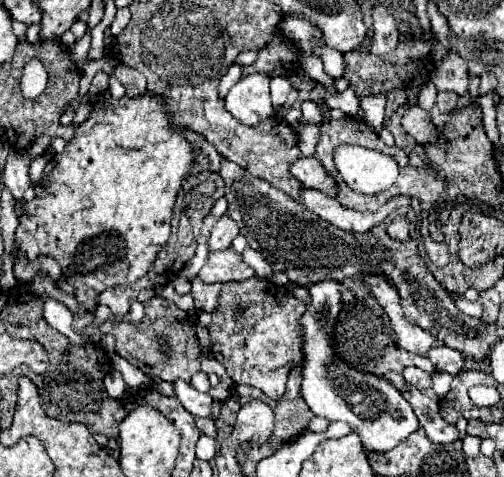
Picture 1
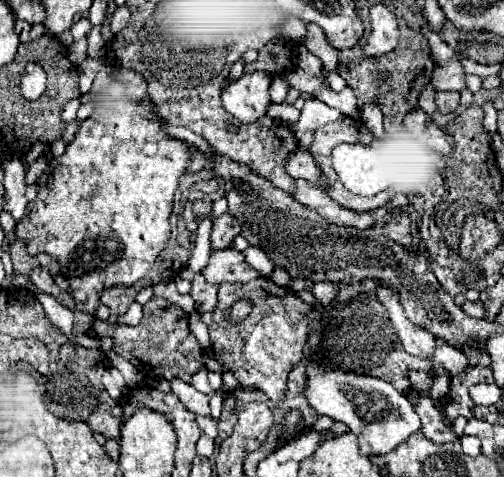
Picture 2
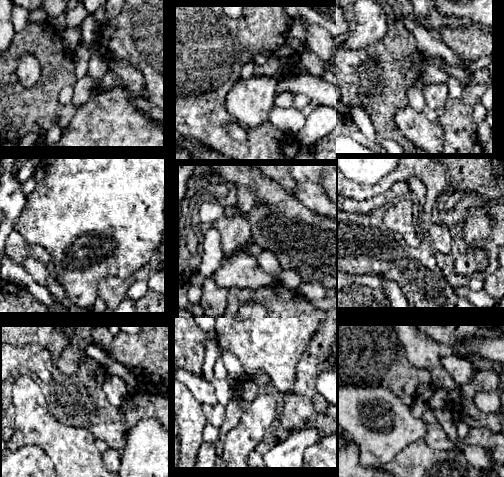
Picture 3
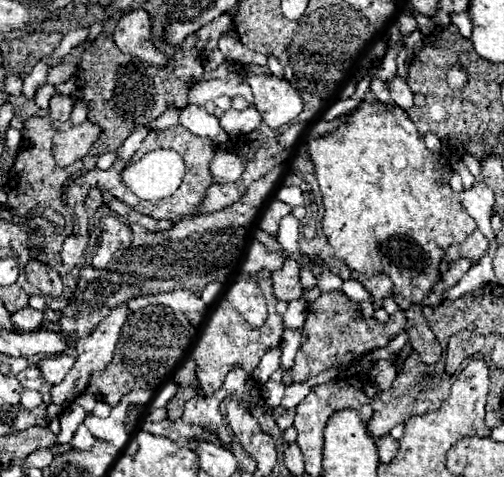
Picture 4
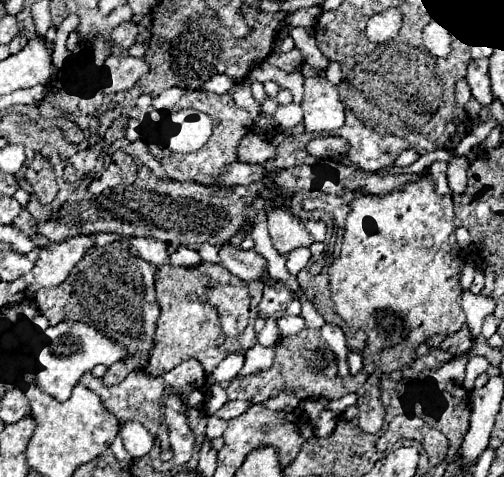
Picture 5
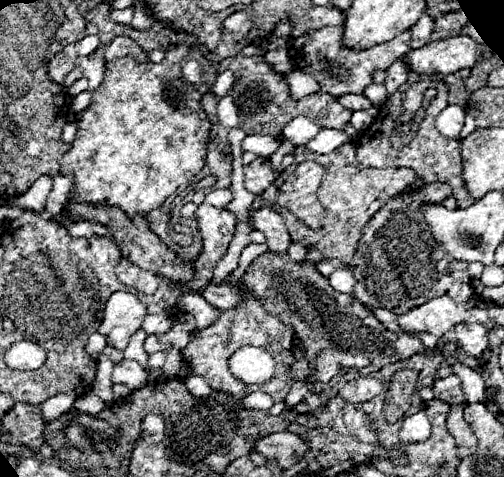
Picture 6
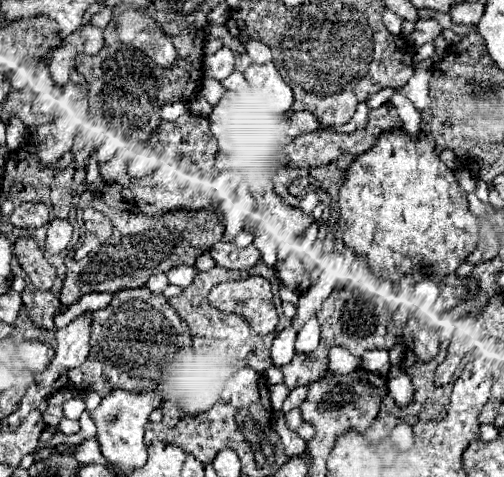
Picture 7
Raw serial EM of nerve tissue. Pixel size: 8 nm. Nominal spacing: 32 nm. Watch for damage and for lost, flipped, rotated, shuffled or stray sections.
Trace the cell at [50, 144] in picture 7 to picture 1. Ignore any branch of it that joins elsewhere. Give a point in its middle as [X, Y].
[417, 123]

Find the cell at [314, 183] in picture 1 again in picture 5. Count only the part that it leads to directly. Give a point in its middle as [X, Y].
[251, 149]

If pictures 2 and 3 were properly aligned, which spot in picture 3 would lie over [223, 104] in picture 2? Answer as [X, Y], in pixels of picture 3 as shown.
[230, 110]

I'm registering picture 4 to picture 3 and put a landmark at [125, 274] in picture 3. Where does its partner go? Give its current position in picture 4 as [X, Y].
[364, 274]

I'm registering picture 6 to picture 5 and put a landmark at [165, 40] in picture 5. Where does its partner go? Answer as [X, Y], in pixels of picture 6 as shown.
[226, 453]

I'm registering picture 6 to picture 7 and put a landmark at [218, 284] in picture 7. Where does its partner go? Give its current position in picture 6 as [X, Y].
[307, 232]

